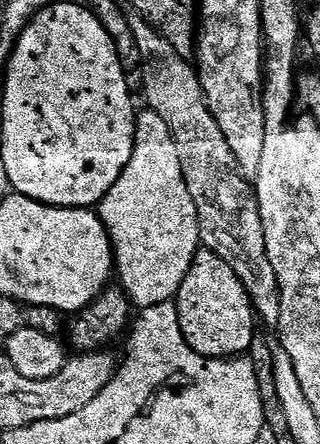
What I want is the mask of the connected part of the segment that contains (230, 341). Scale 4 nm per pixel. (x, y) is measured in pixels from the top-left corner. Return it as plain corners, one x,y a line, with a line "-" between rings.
203,248
196,251
190,264
190,272
186,272
186,280
182,280
182,288
176,293
174,301
182,336
186,344
194,348
194,352
207,358
234,358
247,355
251,351
252,339
258,334
258,318
252,309
252,301
248,299
246,288
242,288
242,280
234,276
230,264
226,264
226,260
222,260
214,252

